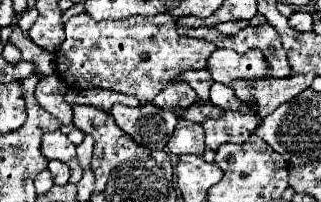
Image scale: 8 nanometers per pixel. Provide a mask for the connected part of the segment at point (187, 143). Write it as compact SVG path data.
M180 119L166 147L174 155L184 155L184 153L204 155L206 145L204 145L204 129L202 129L202 125Z

